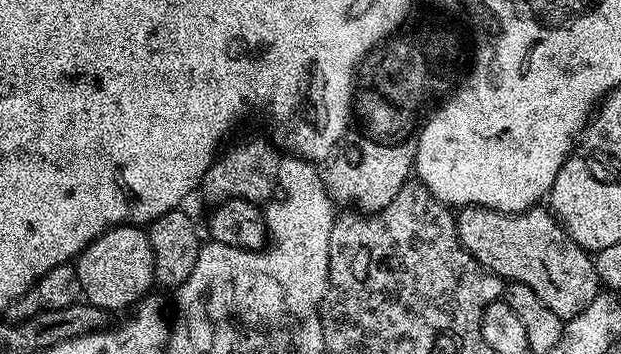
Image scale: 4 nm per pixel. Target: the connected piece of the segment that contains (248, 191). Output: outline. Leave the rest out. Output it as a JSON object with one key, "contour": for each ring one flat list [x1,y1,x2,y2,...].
{"contour":[[268,139,266,140,241,140,234,148,229,148,226,152,224,149,214,159,207,174,203,174,199,196,202,196,209,206,216,206,228,200,249,200,261,206,274,199,279,188,277,179,283,156]]}

